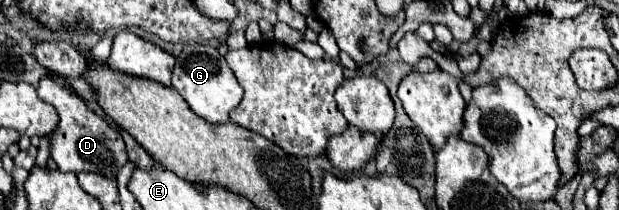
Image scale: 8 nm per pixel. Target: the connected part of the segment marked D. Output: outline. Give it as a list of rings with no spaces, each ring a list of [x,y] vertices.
[[[42,77],[38,83],[38,95],[40,99],[48,101],[50,105],[56,107],[58,111],[58,125],[56,129],[46,135],[50,139],[50,157],[56,161],[60,171],[92,171],[92,173],[102,173],[108,177],[116,177],[118,169],[126,165],[126,147],[120,137],[120,133],[106,123],[100,115],[96,115],[78,95],[72,95],[68,89],[60,87],[56,81]]]

